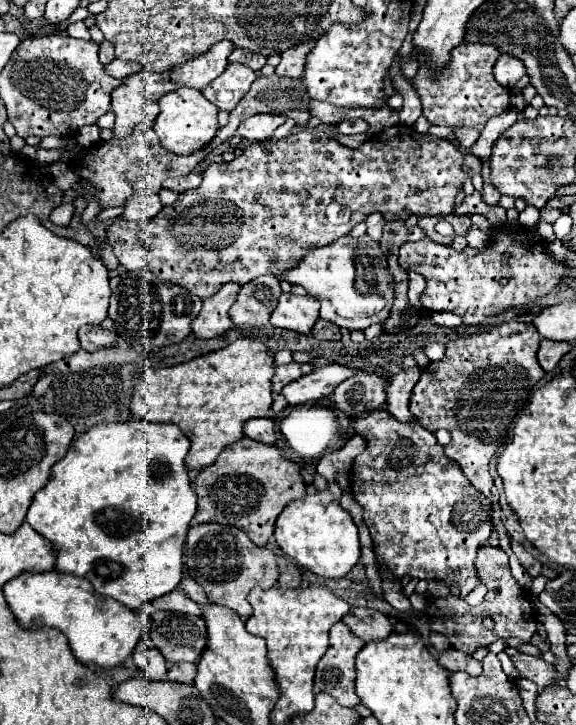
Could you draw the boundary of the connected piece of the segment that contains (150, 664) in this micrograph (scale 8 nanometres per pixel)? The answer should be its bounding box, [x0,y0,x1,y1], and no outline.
[133,648,167,680]

